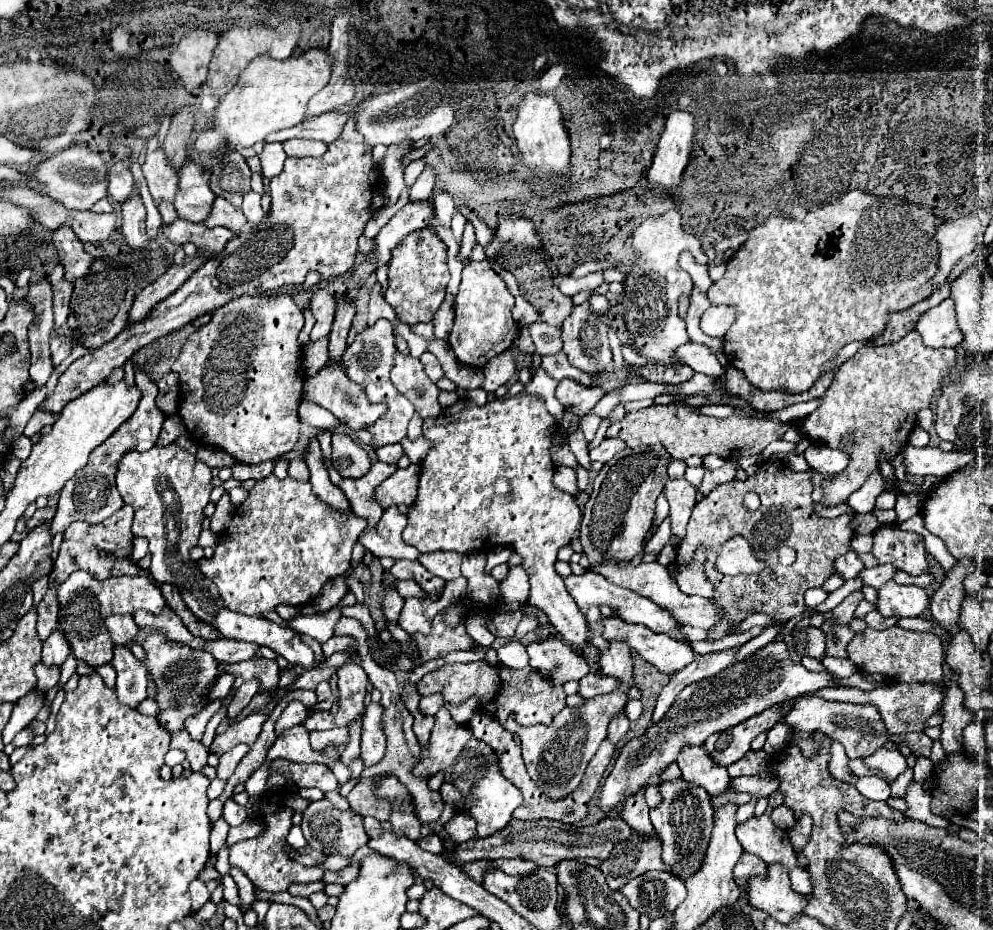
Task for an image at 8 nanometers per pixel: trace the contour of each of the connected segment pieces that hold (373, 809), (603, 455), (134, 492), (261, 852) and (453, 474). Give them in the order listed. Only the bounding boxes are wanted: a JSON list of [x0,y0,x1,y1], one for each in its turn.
[[348,777,390,821],[590,439,626,463],[116,445,314,669],[230,791,324,893],[402,395,588,647]]

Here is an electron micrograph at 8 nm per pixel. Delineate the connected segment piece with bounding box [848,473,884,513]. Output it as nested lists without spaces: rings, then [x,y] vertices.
[[[872,473],[868,477],[868,481],[856,491],[850,495],[848,499],[848,505],[856,511],[856,513],[868,513],[874,509],[874,501],[876,497],[882,493],[884,489],[884,479],[880,473]]]

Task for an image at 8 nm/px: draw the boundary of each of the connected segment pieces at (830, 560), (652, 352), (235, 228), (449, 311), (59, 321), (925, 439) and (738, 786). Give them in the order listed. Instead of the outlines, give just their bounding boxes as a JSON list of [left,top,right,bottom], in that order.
[[676,461,852,641],[618,207,708,365],[204,197,246,235],[432,300,455,340],[50,265,72,329],[908,425,930,447],[732,775,778,797]]

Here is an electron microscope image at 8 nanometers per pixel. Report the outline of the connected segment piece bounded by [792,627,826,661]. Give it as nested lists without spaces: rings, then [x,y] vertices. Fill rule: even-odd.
[[[806,627],[806,629],[792,629],[792,635],[806,635],[806,655],[822,661],[824,659],[824,651],[826,651],[826,635],[824,631],[820,631],[818,627]]]

